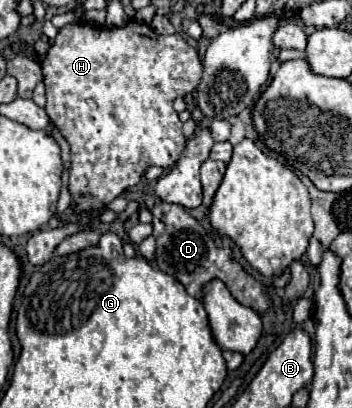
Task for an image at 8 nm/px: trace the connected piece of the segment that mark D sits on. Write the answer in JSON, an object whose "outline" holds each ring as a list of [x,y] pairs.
{"outline":[[[157,203],[155,205],[155,209],[153,209],[153,237],[157,239],[157,257],[155,257],[157,267],[163,273],[177,279],[185,287],[185,291],[189,295],[193,295],[195,299],[201,299],[203,285],[217,277],[229,287],[231,295],[241,305],[247,305],[259,313],[263,313],[271,307],[265,285],[259,283],[253,275],[245,273],[243,267],[231,259],[231,249],[215,247],[213,239],[203,229],[203,225],[197,219],[193,219],[181,205],[173,205],[173,203]]]}

